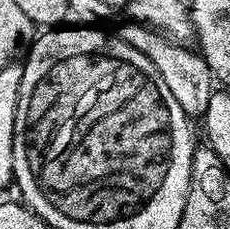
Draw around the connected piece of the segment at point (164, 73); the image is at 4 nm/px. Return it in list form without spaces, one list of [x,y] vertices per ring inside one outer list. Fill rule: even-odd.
[[[127,24],[117,30],[117,37],[125,44],[137,48],[137,52],[145,55],[155,65],[157,72],[161,72],[161,80],[165,80],[169,92],[177,99],[177,104],[186,112],[188,119],[202,119],[209,107],[209,98],[213,91],[213,75],[201,53],[183,44],[176,44],[167,35],[158,30],[150,29],[142,24]]]

